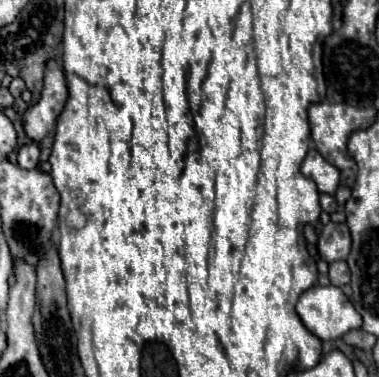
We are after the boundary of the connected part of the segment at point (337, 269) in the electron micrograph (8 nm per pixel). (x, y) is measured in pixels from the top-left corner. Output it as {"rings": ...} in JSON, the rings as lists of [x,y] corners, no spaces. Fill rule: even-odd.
{"rings":[[[338,260],[338,262],[332,262],[330,264],[330,270],[328,270],[328,276],[330,276],[330,282],[332,284],[338,284],[338,286],[344,286],[350,282],[350,268],[344,260]]]}

